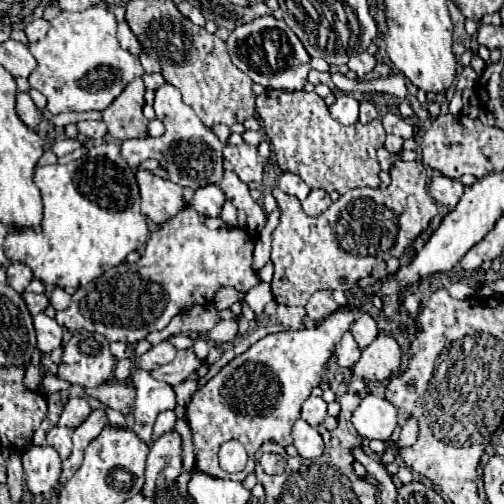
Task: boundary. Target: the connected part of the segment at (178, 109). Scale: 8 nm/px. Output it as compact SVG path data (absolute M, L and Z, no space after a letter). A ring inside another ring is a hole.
M163 84L155 90L155 114L159 120L163 120L167 132L159 138L143 138L143 140L125 140L121 142L121 156L129 166L137 168L143 160L155 158L161 162L161 166L167 170L167 178L179 186L189 186L193 190L207 186L207 184L219 184L223 176L223 144L213 134L211 128L207 128L191 106L187 106L181 100L181 92L173 84Z

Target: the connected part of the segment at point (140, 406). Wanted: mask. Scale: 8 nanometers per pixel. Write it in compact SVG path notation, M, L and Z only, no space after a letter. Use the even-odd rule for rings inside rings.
M135 370L133 372L133 386L137 390L135 398L135 426L133 432L141 436L149 446L153 444L151 440L151 430L157 414L165 410L173 410L177 406L175 402L175 392L167 382L159 382L149 376L145 370Z

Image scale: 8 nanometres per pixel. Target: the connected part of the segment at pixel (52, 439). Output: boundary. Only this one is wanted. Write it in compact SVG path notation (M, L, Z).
M55 426L47 432L49 446L53 446L63 460L69 458L69 454L71 454L71 434L73 434L71 428L59 428L59 426Z

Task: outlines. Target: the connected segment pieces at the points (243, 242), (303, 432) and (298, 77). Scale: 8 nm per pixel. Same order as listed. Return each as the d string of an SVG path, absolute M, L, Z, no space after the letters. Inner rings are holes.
M185 206L175 218L159 226L149 238L145 252L135 264L119 264L109 268L101 278L93 284L79 288L73 294L73 302L69 308L57 312L55 320L69 330L87 330L103 334L107 340L119 340L125 344L135 344L143 340L153 330L163 330L173 316L191 310L193 306L207 306L221 286L233 286L239 292L247 292L249 288L259 284L259 276L253 270L253 238L241 228L219 228L209 230L201 216Z
M305 420L295 422L291 436L293 436L293 444L299 450L301 458L317 458L323 454L325 446L323 446L321 434L315 428L311 428Z
M261 16L249 24L235 28L227 38L227 50L233 64L247 72L253 82L265 88L281 88L281 90L303 90L309 74L309 54L303 48L301 40L295 32L273 16Z

